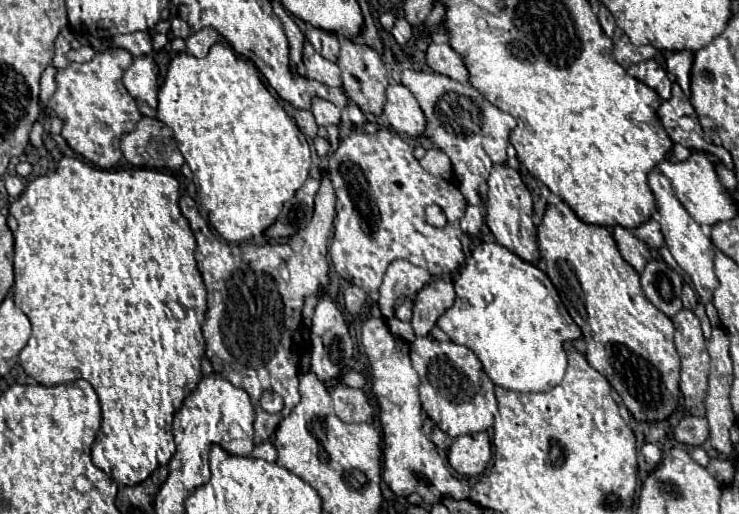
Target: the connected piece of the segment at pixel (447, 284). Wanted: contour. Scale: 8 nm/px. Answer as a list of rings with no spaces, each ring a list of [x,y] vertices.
[[[435,277],[427,283],[415,297],[413,307],[413,331],[417,337],[427,337],[429,331],[435,327],[437,319],[453,305],[455,289],[453,281],[447,277]]]

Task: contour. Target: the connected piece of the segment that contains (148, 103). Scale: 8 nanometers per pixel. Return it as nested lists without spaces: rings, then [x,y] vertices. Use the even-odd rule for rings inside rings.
[[[135,57],[123,75],[123,85],[135,99],[143,116],[156,117],[158,105],[157,67],[151,57]]]

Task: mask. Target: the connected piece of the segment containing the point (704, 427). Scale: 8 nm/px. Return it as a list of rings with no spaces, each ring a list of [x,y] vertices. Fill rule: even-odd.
[[[683,417],[673,429],[673,437],[677,443],[685,445],[703,445],[709,439],[709,425],[703,417]]]

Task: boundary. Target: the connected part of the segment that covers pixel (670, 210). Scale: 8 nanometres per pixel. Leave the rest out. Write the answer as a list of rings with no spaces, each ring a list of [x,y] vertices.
[[[653,171],[649,175],[649,187],[657,199],[657,209],[661,213],[661,233],[665,237],[665,243],[667,243],[667,249],[671,251],[673,259],[679,263],[679,267],[689,273],[689,277],[693,279],[693,285],[695,285],[695,291],[699,293],[699,297],[703,301],[711,301],[713,297],[713,291],[715,287],[719,285],[719,279],[715,275],[715,267],[713,267],[713,259],[715,259],[715,247],[711,243],[711,239],[707,235],[703,235],[701,227],[693,221],[693,217],[685,211],[685,207],[677,201],[673,189],[671,189],[671,183],[665,175],[661,175],[659,171]]]

